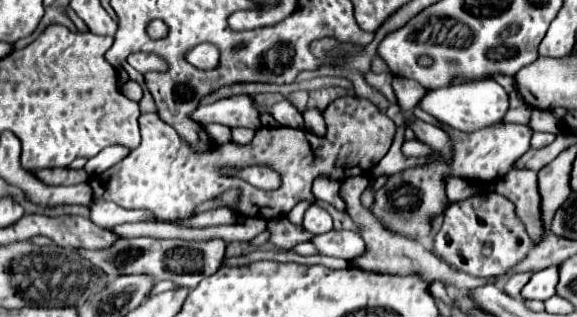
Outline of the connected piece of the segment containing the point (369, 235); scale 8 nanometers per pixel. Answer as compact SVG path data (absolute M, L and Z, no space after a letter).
M358 175L358 177L350 177L346 181L342 181L342 187L340 187L340 197L344 199L346 203L346 211L350 213L350 217L360 225L360 235L366 243L366 255L354 259L352 263L356 267L362 267L362 269L372 269L372 271L384 271L384 273L398 273L398 275L408 275L408 273L420 273L424 279L428 281L442 281L444 285L450 285L462 293L474 289L474 287L480 287L480 285L486 285L486 283L498 283L498 279L480 279L480 277L472 277L472 275L466 275L462 271L454 271L450 269L444 261L438 261L422 243L414 241L414 239L406 239L404 235L394 235L390 229L382 227L382 223L378 223L378 219L374 219L372 211L370 209L364 209L362 203L360 203L360 195L362 191L368 187L368 177L364 175Z

